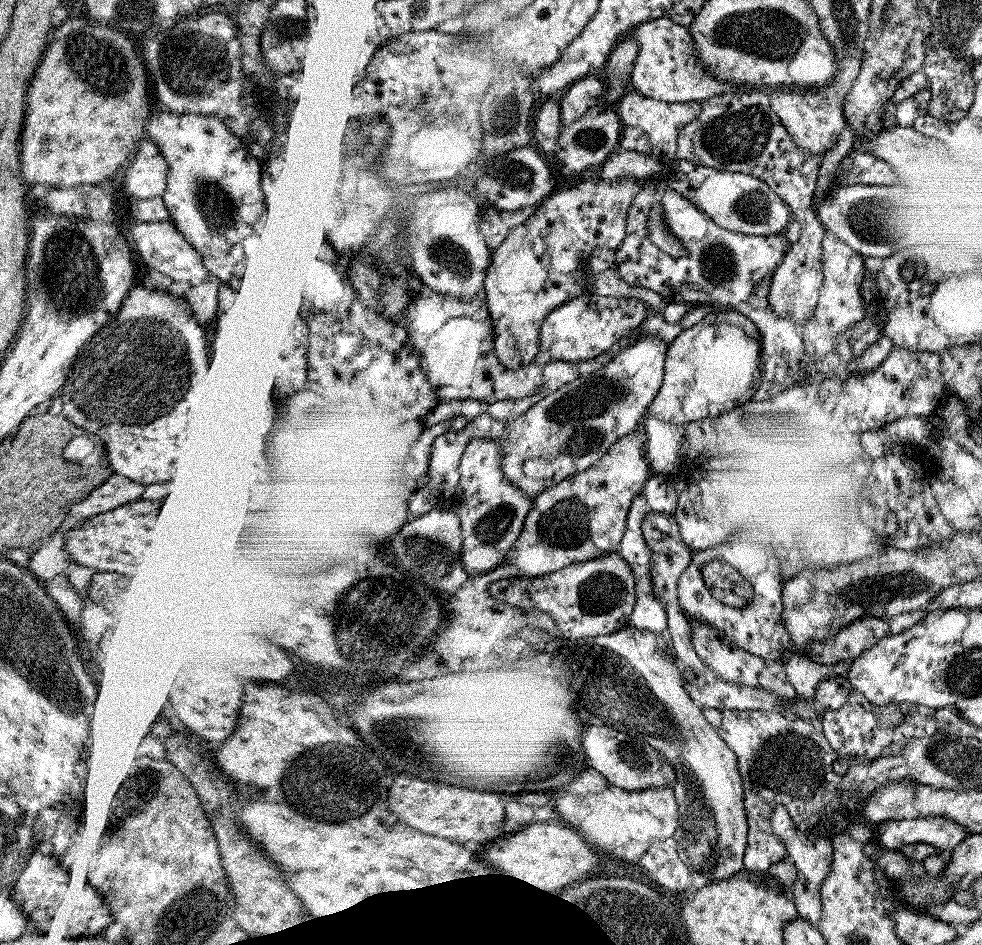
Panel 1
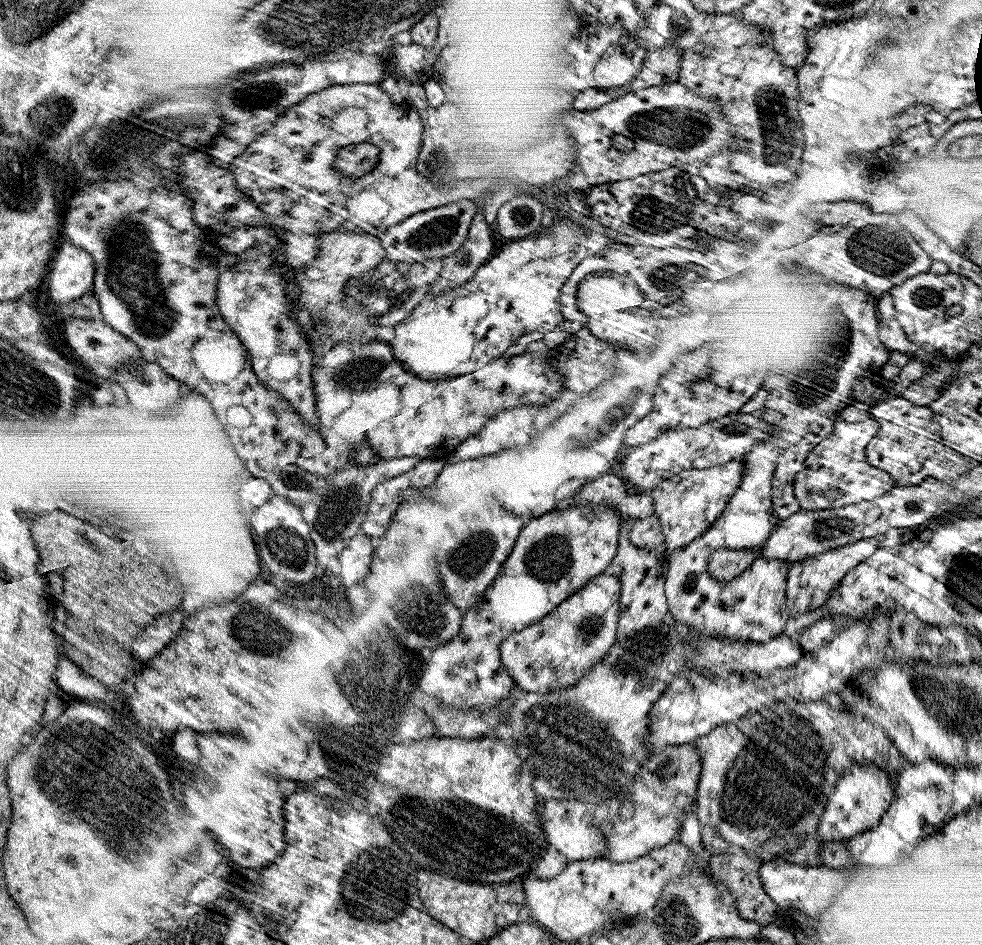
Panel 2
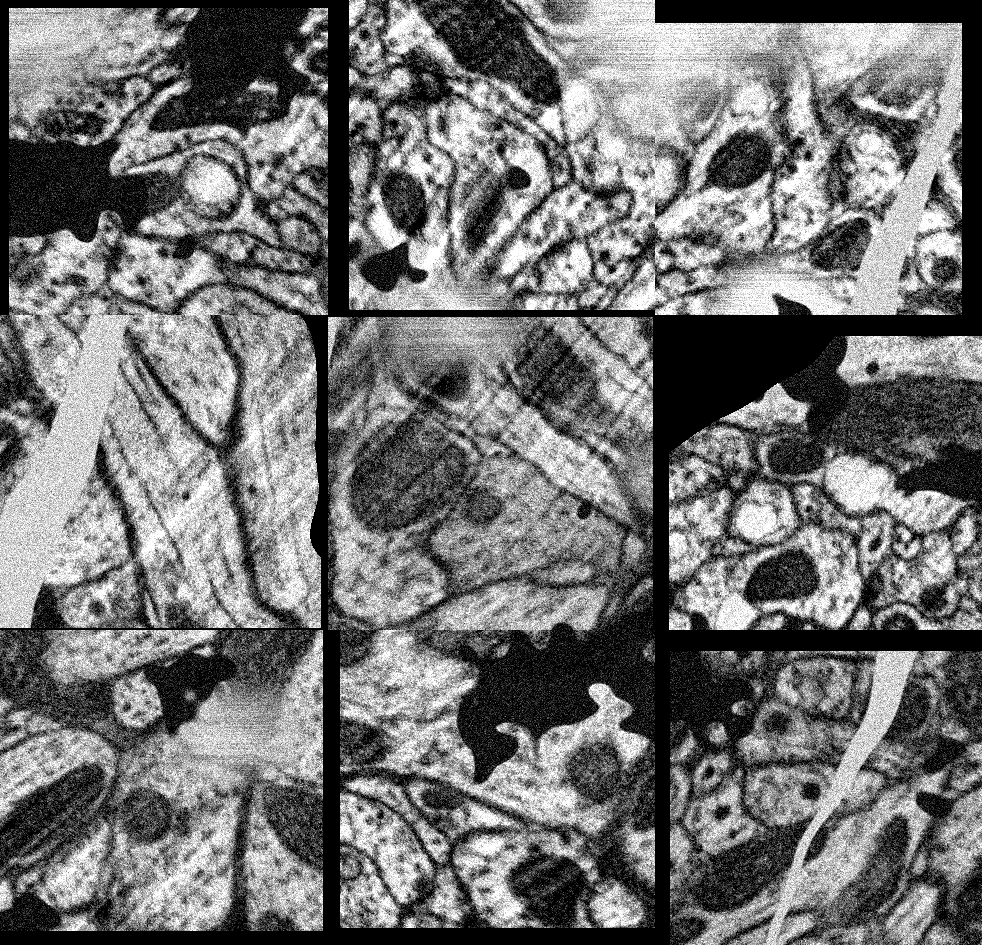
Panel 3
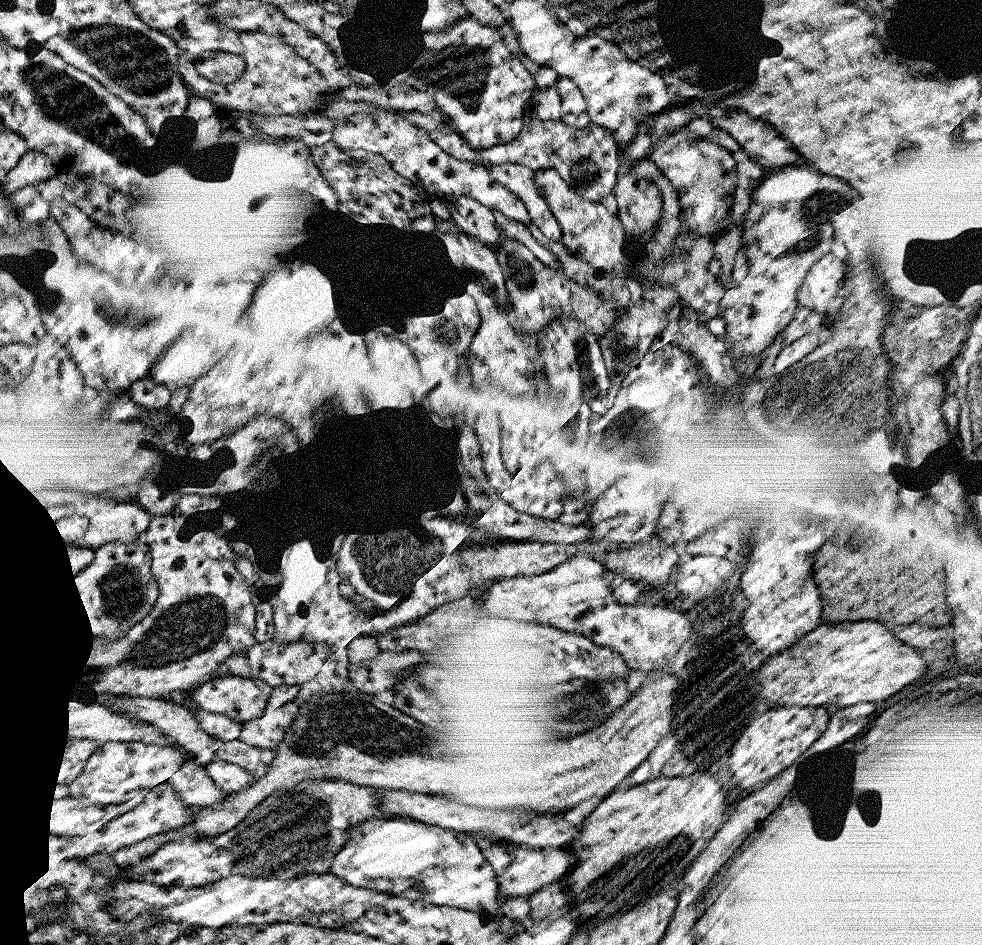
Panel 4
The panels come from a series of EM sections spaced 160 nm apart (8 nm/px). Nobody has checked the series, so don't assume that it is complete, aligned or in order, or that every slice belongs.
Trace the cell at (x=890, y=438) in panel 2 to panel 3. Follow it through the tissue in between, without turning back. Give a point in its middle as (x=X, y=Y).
(x=408, y=217)

